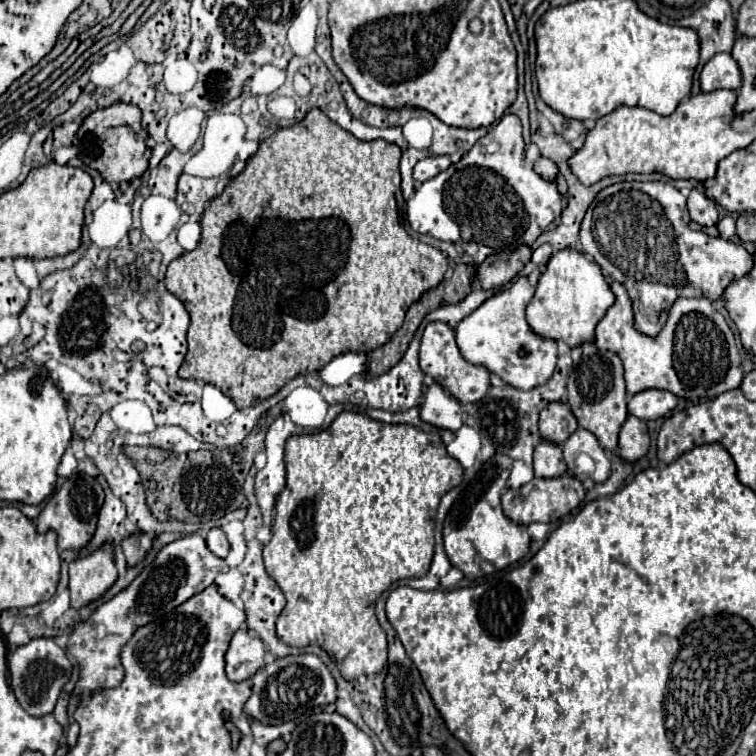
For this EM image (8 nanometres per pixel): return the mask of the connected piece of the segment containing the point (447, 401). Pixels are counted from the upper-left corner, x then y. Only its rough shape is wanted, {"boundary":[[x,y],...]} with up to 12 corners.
{"boundary":[[439,381],[427,385],[425,423],[449,431],[463,425],[459,401]]}

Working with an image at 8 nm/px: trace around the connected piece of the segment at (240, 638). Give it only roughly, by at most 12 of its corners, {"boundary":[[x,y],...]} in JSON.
{"boundary":[[235,631],[225,655],[231,681],[249,679],[265,665],[263,641]]}

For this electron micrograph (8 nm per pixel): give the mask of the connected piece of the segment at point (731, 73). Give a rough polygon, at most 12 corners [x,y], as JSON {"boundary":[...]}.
{"boundary":[[717,53],[701,71],[701,89],[741,89],[731,53]]}

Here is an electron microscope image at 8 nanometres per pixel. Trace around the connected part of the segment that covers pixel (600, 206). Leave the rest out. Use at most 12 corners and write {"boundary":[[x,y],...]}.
{"boundary":[[663,181],[597,193],[581,245],[657,335],[677,297],[719,299],[753,267],[689,229]]}

